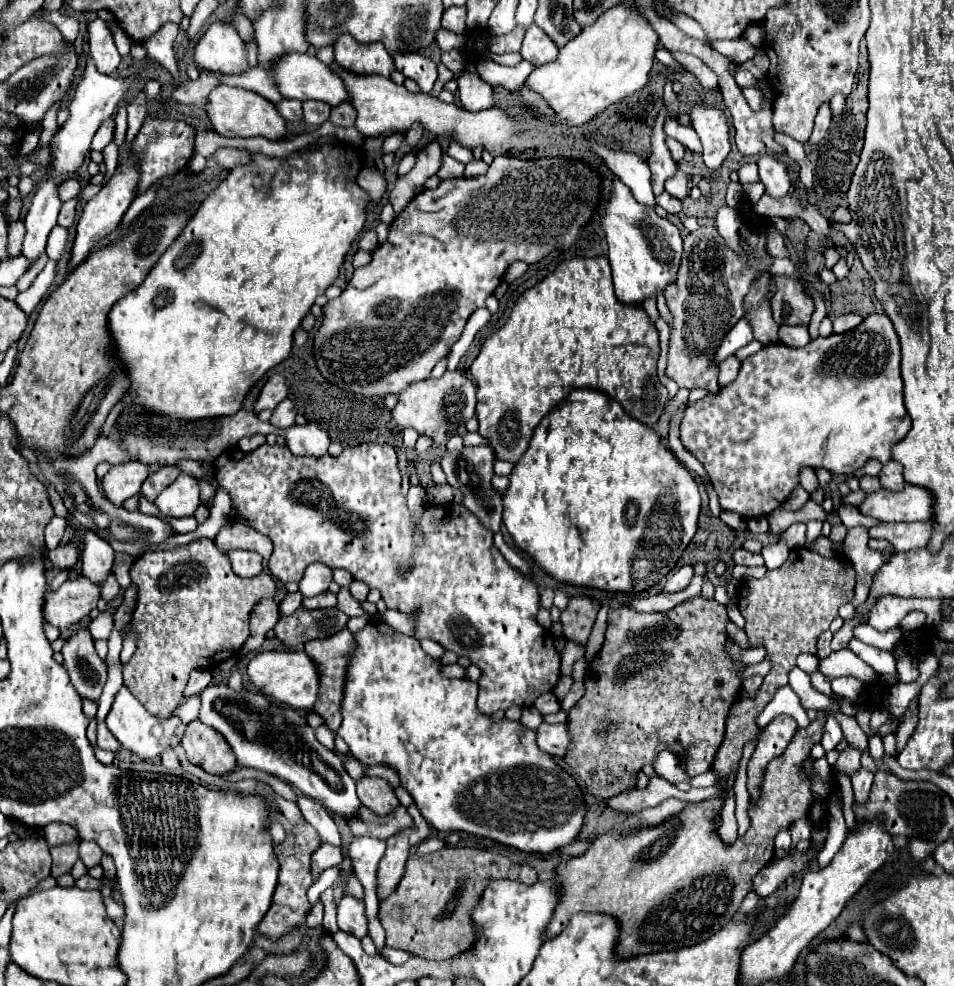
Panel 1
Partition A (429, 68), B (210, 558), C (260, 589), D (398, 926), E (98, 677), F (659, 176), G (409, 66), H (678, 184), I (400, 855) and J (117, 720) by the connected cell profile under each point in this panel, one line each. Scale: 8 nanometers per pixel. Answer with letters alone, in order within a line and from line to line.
A G
B C
D
E
F
H
I
J

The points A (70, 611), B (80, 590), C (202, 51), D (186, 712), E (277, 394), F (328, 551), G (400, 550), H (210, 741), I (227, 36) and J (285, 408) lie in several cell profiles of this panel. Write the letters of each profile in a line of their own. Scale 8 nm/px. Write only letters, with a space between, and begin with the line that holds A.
A B
C I
D
E
F G
H
J

